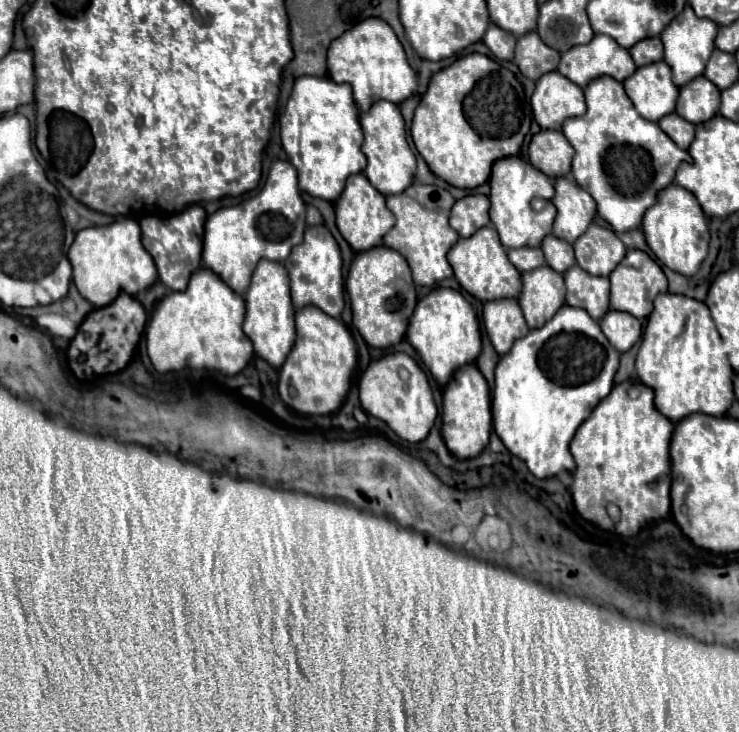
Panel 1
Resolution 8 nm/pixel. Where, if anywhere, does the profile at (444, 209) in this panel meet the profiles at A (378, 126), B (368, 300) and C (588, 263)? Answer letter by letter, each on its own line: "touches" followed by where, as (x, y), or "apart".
A: touches (401, 192)
B: touches (407, 263)
C: apart

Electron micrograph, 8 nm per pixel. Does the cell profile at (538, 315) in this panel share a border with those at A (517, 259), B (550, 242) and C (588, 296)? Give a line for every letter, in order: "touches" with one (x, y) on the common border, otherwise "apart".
A: touches (534, 270)
B: touches (554, 270)
C: touches (565, 288)

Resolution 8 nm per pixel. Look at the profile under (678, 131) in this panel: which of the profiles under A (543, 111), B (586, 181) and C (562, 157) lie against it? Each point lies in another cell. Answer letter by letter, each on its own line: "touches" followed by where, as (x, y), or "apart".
A: apart
B: touches (671, 138)
C: apart

